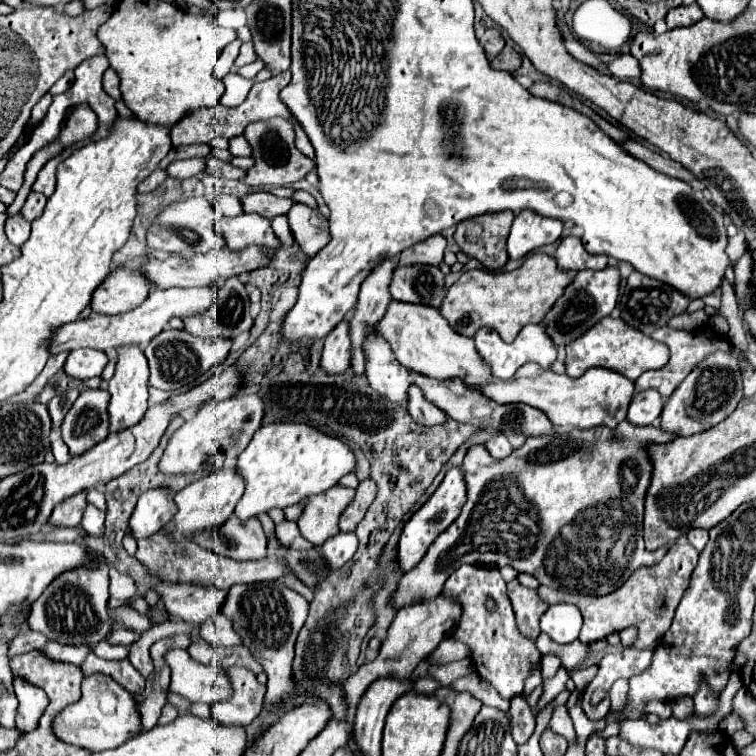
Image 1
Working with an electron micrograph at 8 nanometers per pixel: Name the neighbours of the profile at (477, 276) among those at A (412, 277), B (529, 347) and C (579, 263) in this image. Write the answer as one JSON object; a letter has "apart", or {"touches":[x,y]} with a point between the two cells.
{"A":{"touches":[442,299]},"B":{"touches":[499,333]},"C":{"touches":[560,268]}}

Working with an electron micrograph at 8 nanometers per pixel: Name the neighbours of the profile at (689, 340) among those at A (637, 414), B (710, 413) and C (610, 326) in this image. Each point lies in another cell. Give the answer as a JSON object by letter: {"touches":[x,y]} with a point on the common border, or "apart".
{"A":{"touches":[654,389]},"B":{"touches":[693,368]},"C":{"touches":[659,367]}}

